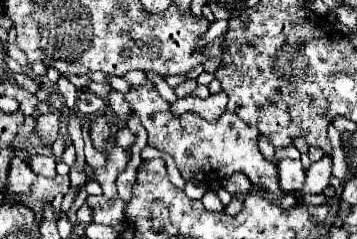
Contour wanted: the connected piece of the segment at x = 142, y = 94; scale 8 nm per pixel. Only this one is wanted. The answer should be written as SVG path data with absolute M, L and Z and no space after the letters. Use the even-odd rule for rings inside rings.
M146 81L140 87L132 87L126 93L126 101L130 103L132 111L140 117L142 125L146 127L148 145L168 153L176 161L176 167L180 169L180 173L186 181L210 185L214 181L222 181L224 177L232 175L234 171L242 171L248 175L248 179L254 185L260 185L260 187L272 191L274 197L284 197L284 191L278 187L276 165L266 161L260 153L258 129L246 125L234 113L224 111L220 115L220 119L216 119L216 121L208 121L192 111L174 117L170 111L170 103L166 103L160 97L156 87L150 81Z

